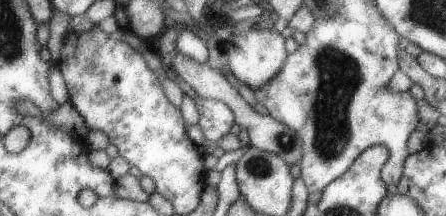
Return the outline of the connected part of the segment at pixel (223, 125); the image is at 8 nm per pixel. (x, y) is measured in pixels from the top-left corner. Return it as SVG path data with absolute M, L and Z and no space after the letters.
M186 88L186 92L190 94L190 98L198 109L197 124L202 129L206 141L216 141L230 132L235 121L232 110L225 103L220 100L200 98L188 88Z

